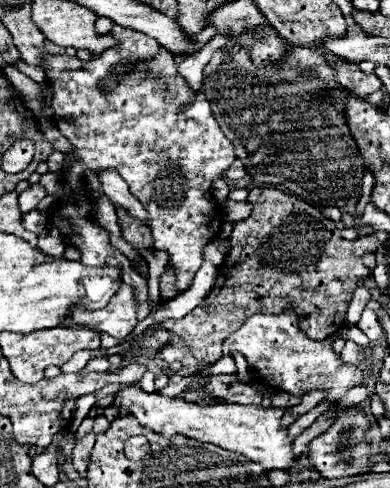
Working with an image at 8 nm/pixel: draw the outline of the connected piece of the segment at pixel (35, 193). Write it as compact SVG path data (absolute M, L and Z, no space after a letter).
M33 184L29 190L25 190L19 196L19 210L21 210L21 214L27 214L29 210L37 208L37 204L39 204L41 198L45 198L45 190L39 188L39 184Z

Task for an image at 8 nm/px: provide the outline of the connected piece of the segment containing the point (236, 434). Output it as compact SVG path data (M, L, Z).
M123 386L113 400L115 408L127 410L139 420L141 426L151 428L161 436L183 434L199 442L211 442L223 450L243 454L247 460L261 464L267 470L279 468L287 470L295 454L291 452L291 440L287 438L287 428L279 424L285 410L263 408L263 406L239 406L229 402L211 402L211 404L189 404L181 400L183 396L163 396L159 392L143 392L139 386Z

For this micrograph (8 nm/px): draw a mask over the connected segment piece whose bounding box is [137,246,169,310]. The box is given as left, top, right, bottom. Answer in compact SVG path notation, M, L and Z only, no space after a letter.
M143 246L137 248L137 252L147 260L149 264L149 308L155 310L157 304L161 304L161 298L159 298L159 276L163 274L167 262L169 262L169 256L167 252L151 252Z

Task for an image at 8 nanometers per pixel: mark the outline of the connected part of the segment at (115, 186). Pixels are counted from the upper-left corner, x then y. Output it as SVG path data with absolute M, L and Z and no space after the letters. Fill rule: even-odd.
M113 170L103 172L103 174L99 174L99 180L101 180L101 184L103 184L105 196L107 196L113 204L117 204L119 208L127 210L129 216L133 216L135 220L141 220L143 224L149 224L149 220L147 220L147 210L143 208L143 204L139 204L139 200L135 200L135 196L129 192L127 184L121 180L121 176L119 176L117 172L113 172Z

